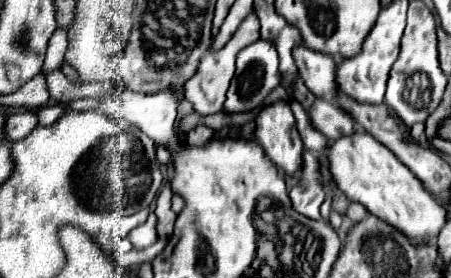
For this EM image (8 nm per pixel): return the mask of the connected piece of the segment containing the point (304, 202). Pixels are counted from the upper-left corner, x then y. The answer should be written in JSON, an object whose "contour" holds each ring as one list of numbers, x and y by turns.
{"contour":[[304,151,304,167,302,167,302,179,296,187,290,191,292,207,308,217,308,219,320,219,320,205,324,201,324,187,320,183,318,173,318,161]]}

